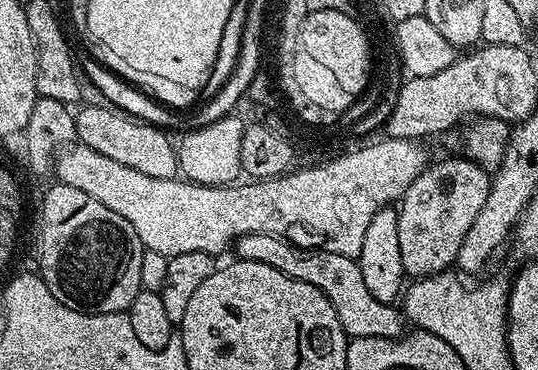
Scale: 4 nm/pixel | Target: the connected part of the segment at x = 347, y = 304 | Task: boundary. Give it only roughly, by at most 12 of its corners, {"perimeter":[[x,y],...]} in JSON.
{"perimeter":[[271,233],[235,240],[237,259],[315,285],[349,337],[396,339],[403,315],[371,297],[352,255]]}

